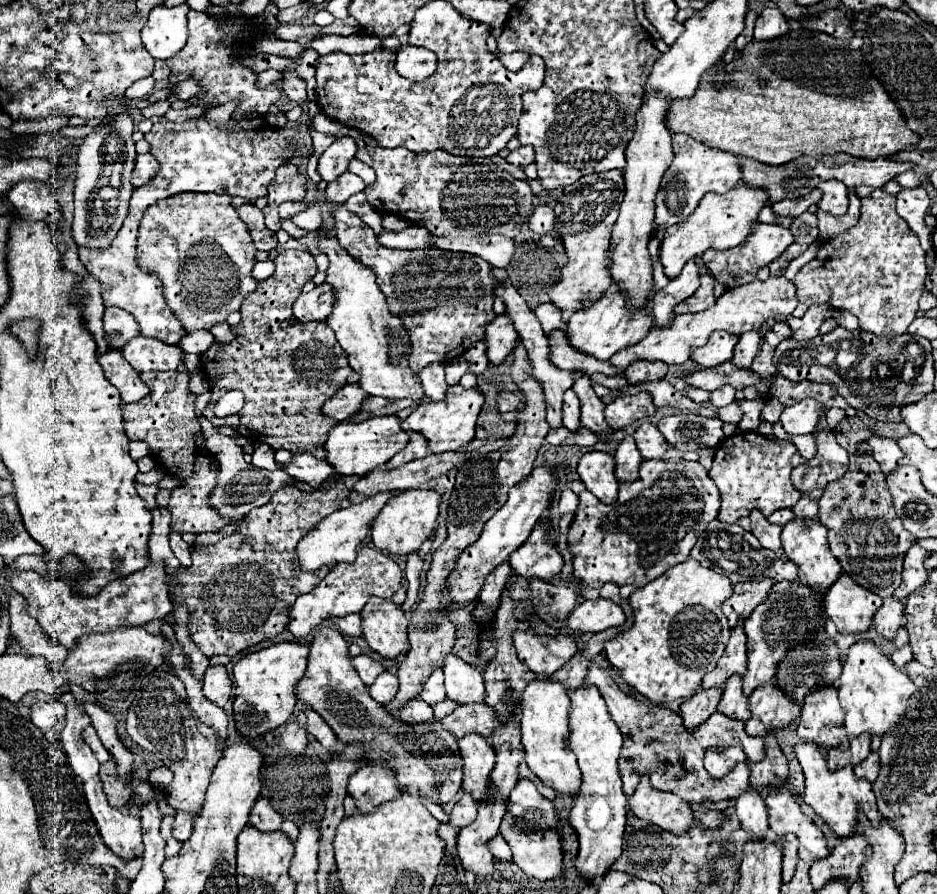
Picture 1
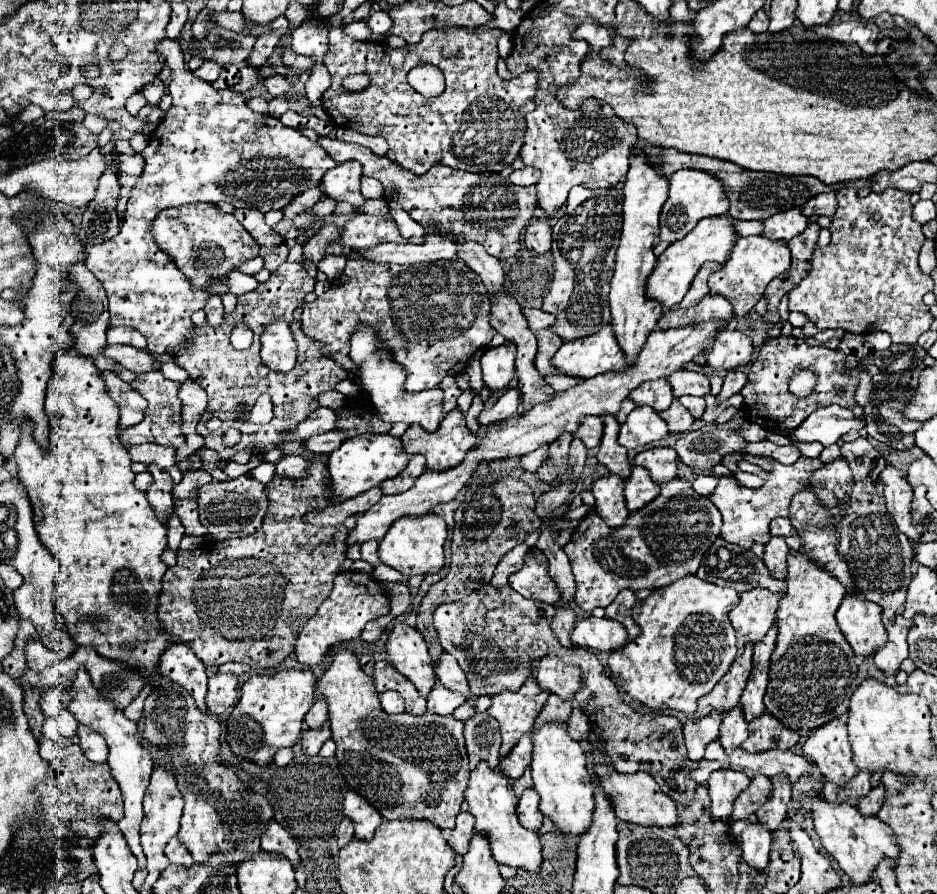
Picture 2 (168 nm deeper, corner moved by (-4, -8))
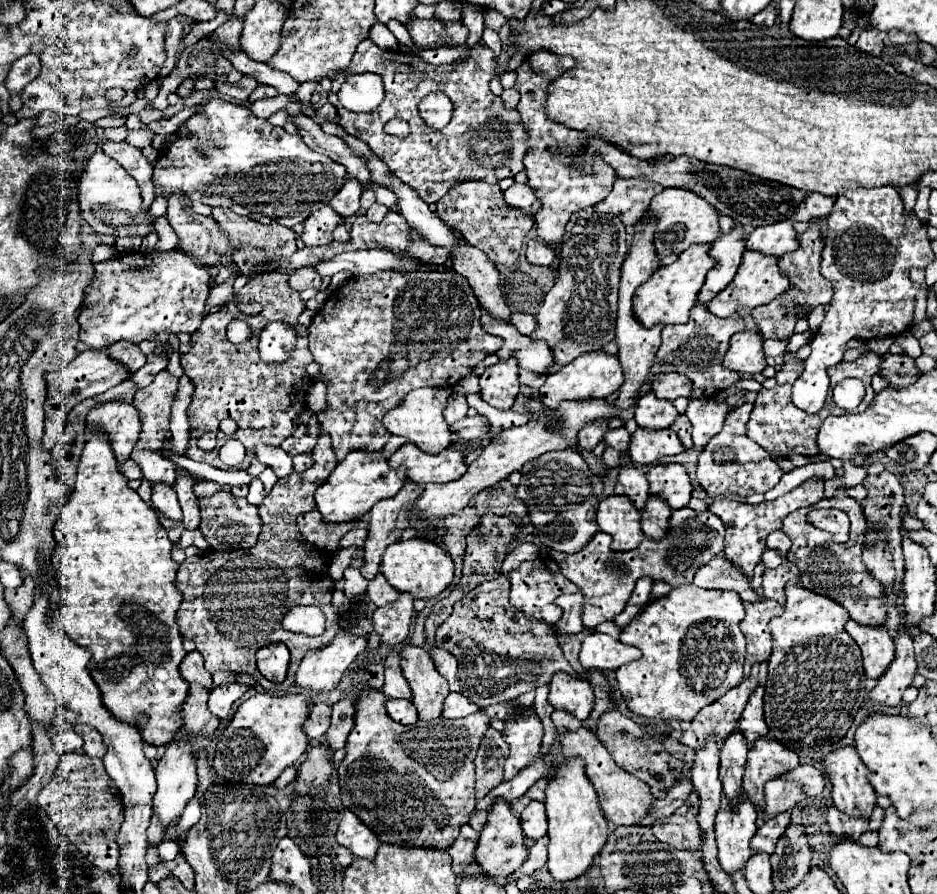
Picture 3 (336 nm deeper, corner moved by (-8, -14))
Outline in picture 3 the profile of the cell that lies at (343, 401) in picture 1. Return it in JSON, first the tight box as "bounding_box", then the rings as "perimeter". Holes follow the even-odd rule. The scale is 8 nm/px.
{"bounding_box":[280,410,322,456],"perimeter":[[[304,410],[300,414],[298,430],[292,436],[284,438],[280,448],[286,450],[290,456],[296,456],[300,452],[310,452],[318,442],[320,430],[322,430],[322,424],[320,424],[318,416],[314,412],[310,412],[310,410]]]}

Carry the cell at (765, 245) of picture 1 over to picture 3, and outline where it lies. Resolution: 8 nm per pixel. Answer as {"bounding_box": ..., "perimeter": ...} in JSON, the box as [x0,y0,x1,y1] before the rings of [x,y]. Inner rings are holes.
{"bounding_box":[706,250,790,318],"perimeter":[[[746,250],[744,256],[742,256],[742,264],[740,264],[734,280],[722,292],[718,292],[710,300],[710,304],[706,304],[706,308],[714,316],[720,316],[720,318],[726,318],[726,316],[730,316],[734,312],[738,312],[740,316],[744,316],[744,314],[750,314],[756,306],[768,304],[770,300],[774,300],[778,294],[786,292],[788,288],[790,288],[790,280],[786,278],[786,274],[780,272],[776,256],[766,256],[766,254],[756,252],[756,250]]]}

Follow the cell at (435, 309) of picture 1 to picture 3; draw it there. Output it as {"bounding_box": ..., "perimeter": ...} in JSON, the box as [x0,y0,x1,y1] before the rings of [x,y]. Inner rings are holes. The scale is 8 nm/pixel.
{"bounding_box":[308,270,502,460],"perimeter":[[[428,270],[428,272],[378,272],[374,276],[354,276],[350,278],[340,290],[334,290],[330,294],[330,298],[326,300],[326,304],[314,314],[312,324],[308,326],[308,340],[310,340],[310,352],[314,354],[314,362],[320,364],[320,372],[324,374],[324,378],[330,382],[328,386],[328,406],[324,412],[318,412],[318,418],[322,420],[322,430],[328,432],[331,436],[334,452],[338,456],[338,460],[342,460],[346,456],[346,452],[352,450],[366,450],[368,446],[368,438],[374,432],[384,432],[382,426],[382,418],[388,410],[392,410],[394,406],[398,406],[404,396],[414,390],[414,388],[424,388],[424,386],[446,386],[452,388],[454,384],[458,384],[464,376],[468,376],[472,372],[472,368],[484,360],[488,354],[494,354],[500,350],[502,340],[498,336],[492,336],[484,330],[482,322],[482,308],[468,284],[468,280],[454,272],[454,270]]]}

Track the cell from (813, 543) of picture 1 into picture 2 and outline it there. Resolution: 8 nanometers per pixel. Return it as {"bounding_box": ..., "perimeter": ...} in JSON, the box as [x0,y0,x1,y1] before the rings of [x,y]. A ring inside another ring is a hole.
{"bounding_box":[764,552,864,736],"perimeter":[[[798,552],[788,556],[786,596],[776,610],[778,638],[770,658],[770,682],[764,694],[764,706],[766,712],[778,718],[786,728],[802,736],[846,714],[850,694],[862,682],[858,670],[864,658],[850,650],[834,618],[844,596],[846,588],[808,556]]]}

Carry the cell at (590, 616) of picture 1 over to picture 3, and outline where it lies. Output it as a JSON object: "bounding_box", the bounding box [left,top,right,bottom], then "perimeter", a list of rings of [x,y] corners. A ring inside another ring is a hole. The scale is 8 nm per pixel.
{"bounding_box":[580,632,640,670],"perimeter":[[[590,632],[582,640],[582,650],[580,650],[580,664],[588,668],[598,668],[598,670],[614,670],[620,668],[622,664],[628,664],[632,660],[638,660],[640,652],[634,646],[626,646],[620,640],[600,634],[600,632]]]}

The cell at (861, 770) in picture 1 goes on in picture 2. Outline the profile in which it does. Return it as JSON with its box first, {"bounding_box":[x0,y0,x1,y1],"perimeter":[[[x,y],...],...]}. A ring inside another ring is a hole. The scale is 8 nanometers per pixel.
{"bounding_box":[858,784,884,816],"perimeter":[[[880,784],[880,786],[872,788],[870,794],[866,794],[864,798],[860,798],[858,812],[860,812],[862,816],[876,816],[878,810],[882,808],[882,804],[884,804],[884,788],[882,788],[882,784]]]}

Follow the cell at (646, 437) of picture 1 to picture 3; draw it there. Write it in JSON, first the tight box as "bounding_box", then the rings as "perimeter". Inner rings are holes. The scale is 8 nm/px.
{"bounding_box":[646,464,692,508],"perimeter":[[[658,464],[650,466],[646,472],[650,482],[650,492],[662,496],[670,508],[684,508],[690,502],[692,484],[682,464]]]}

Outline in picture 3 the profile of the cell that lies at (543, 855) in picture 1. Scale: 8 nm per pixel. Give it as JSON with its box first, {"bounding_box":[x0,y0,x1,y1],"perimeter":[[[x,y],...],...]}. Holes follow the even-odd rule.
{"bounding_box":[476,800,528,876],"perimeter":[[[496,800],[488,810],[488,820],[480,832],[480,840],[476,846],[476,862],[482,866],[482,870],[490,876],[510,876],[516,868],[522,866],[522,862],[528,858],[528,846],[524,844],[524,834],[520,828],[520,820],[512,812],[510,802]]]}

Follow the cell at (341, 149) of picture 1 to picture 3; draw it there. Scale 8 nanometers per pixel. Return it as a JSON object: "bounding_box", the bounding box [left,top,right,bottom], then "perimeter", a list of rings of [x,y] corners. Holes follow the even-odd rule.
{"bounding_box":[330,178,362,216],"perimeter":[[[346,178],[344,186],[334,194],[334,200],[330,200],[330,206],[340,216],[352,216],[360,210],[360,194],[362,194],[360,182],[354,178]]]}

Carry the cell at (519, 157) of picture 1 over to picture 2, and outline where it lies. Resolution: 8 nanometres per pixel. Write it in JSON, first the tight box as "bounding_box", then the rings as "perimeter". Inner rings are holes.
{"bounding_box":[508,168,538,186],"perimeter":[[[522,168],[522,170],[514,170],[510,176],[508,176],[508,182],[514,184],[514,186],[532,186],[532,184],[538,184],[538,170],[534,168]]]}

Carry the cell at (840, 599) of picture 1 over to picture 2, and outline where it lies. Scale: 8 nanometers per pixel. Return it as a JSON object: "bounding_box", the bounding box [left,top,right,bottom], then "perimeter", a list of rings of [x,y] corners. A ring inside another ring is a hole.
{"bounding_box":[836,596,886,656],"perimeter":[[[846,596],[836,612],[838,626],[858,656],[872,656],[886,644],[882,608],[858,596]]]}

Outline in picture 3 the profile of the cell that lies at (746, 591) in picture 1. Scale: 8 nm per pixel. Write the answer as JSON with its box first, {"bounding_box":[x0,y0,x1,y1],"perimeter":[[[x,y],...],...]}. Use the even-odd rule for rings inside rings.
{"bounding_box":[740,600,784,674],"perimeter":[[[760,600],[760,602],[746,602],[746,616],[740,622],[740,630],[746,636],[748,648],[746,648],[746,668],[744,674],[748,674],[750,666],[754,662],[764,662],[770,658],[772,652],[772,634],[768,628],[768,622],[774,616],[780,616],[784,612],[784,606],[780,606],[776,600]]]}

